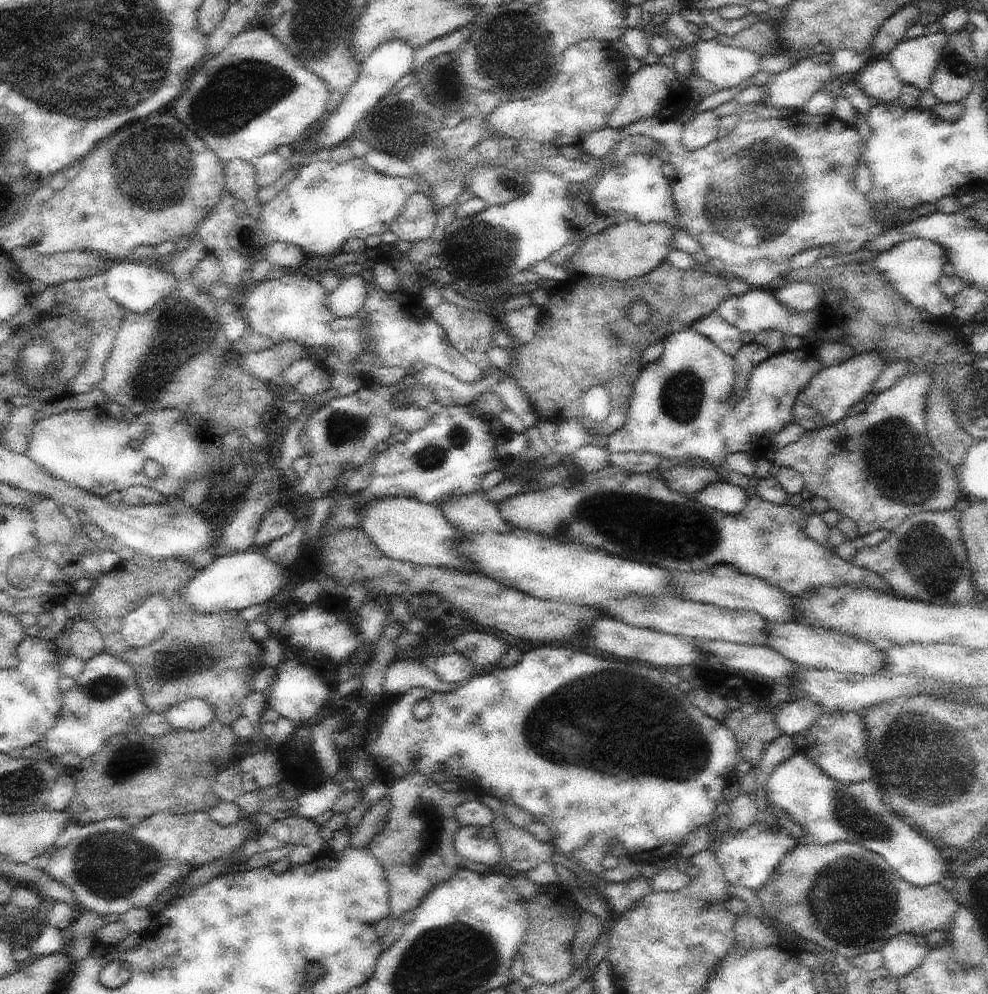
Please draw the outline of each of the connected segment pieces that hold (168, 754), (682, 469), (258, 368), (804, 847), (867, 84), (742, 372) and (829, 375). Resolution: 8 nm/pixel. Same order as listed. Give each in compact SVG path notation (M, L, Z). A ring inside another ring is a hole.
M217 720L202 730L175 729L162 738L144 734L142 742L140 732L112 736L100 754L82 759L80 768L70 770L76 793L65 810L80 826L115 817L128 820L130 826L138 826L142 820L164 810L177 814L208 813L222 802L215 794L214 784L219 767L232 762L239 742L239 735L231 726L219 725Z
M676 465L670 469L660 469L661 477L670 490L695 497L715 480L722 479L718 472L703 467Z
M284 342L262 351L247 351L240 355L244 372L251 372L268 384L280 385L288 368L306 357L306 348L295 342Z
M845 841L824 845L797 844L791 852L786 854L784 860L776 866L776 870L774 870L774 874L772 874L770 880L768 880L760 890L756 890L756 896L758 896L762 908L764 908L766 914L770 916L770 919L775 919L782 924L786 924L786 926L789 926L792 930L798 932L798 934L803 937L804 941L810 940L810 942L814 942L814 944L818 944L818 946L824 948L824 950L834 951L839 956L850 959L850 961L854 960L856 956L860 956L870 951L882 951L884 946L888 943L888 940L891 940L892 936L897 935L898 933L912 933L925 937L927 937L928 934L932 934L934 930L950 933L954 920L956 920L958 910L960 910L960 906L956 898L954 898L949 886L944 883L934 883L925 887L908 884L906 880L894 871L894 868L890 867L889 863L886 863L886 860L882 859L880 854L871 852L860 846L860 844Z
M873 57L855 78L871 101L899 103L903 82L898 71L886 58Z
M754 340L754 342L742 346L733 356L737 368L736 386L734 386L736 396L746 394L747 384L750 382L753 370L767 358L770 358L770 355L768 350Z
M865 352L859 355L852 354L844 364L833 367L822 367L822 370L814 375L809 383L800 391L793 408L793 420L806 431L836 424L842 420L854 403L860 402L866 394L871 392L873 383L876 382L880 372L888 365L877 352Z

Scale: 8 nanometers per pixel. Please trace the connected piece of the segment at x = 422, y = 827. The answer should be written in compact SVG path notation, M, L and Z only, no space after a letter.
M412 772L412 774L398 778L389 784L387 797L390 800L390 806L392 806L390 814L388 814L388 822L386 822L384 829L372 838L367 850L386 870L386 878L390 882L390 916L402 918L406 912L418 908L426 894L436 884L450 880L458 870L462 869L462 859L454 847L456 834L461 828L458 818L456 818L456 810L460 804L474 800L476 796L465 792L463 788L458 792L446 792L433 780L428 780L426 776L422 776L420 772Z

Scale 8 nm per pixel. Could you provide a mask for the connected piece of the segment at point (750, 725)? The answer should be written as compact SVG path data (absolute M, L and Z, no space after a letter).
M740 710L728 712L723 724L736 736L743 760L756 769L768 746L779 738L782 730L776 726L776 716L769 710L758 710L752 716L744 716Z

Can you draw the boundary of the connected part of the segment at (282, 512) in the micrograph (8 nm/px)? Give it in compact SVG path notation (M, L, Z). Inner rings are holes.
M276 506L269 512L266 512L266 516L262 518L260 526L258 526L258 532L256 532L256 546L264 549L269 546L273 541L279 540L284 535L290 534L294 530L296 524L296 518L292 516L286 508L282 506Z

